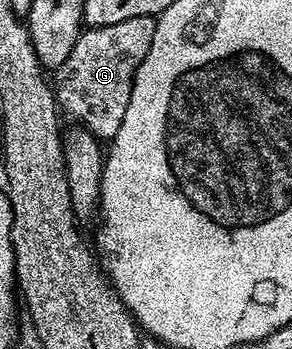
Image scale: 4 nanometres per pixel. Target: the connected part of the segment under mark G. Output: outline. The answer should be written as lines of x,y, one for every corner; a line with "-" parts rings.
139,17
138,19
122,19
122,23
110,23
97,29
88,27
81,32
60,68
55,70
54,92
57,106
65,114
73,117
75,124
81,129
89,129
97,139
110,139
118,135
118,127
122,127
122,119
126,119
126,107
130,103
132,80
142,67
142,59
146,59
146,51
150,51
150,43
154,43
156,17

